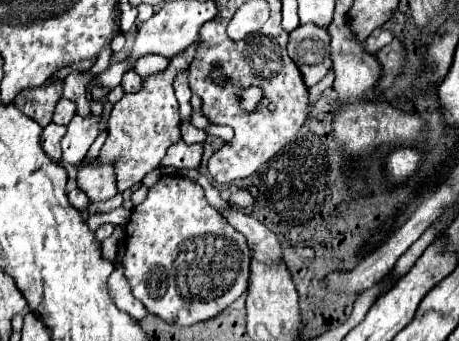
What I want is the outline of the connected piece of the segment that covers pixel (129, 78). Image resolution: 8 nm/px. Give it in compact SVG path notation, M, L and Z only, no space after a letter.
M129 70L129 72L125 72L121 84L123 84L125 92L137 92L137 90L141 90L141 86L143 86L143 78L141 78L137 72Z

